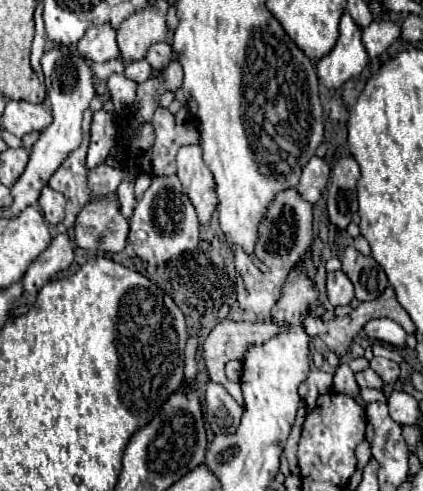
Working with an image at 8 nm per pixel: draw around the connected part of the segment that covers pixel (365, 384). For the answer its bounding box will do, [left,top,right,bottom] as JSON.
[357,368,383,390]

